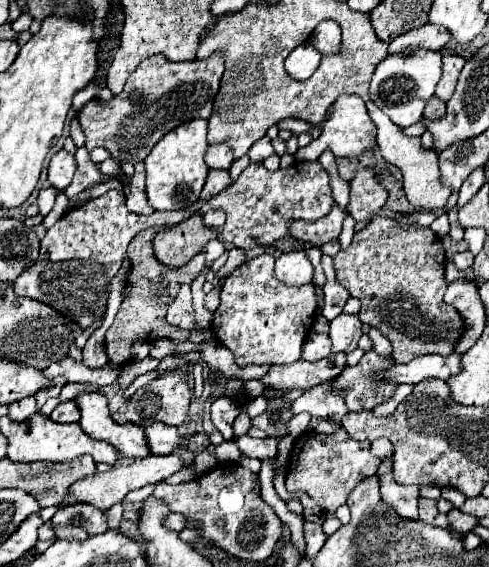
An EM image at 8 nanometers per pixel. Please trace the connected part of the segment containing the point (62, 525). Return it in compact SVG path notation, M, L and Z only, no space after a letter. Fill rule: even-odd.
M74 503L74 505L62 505L56 515L50 519L52 527L54 527L54 533L56 533L56 539L90 539L94 535L100 535L102 531L108 529L106 525L106 515L102 509L98 507L90 507L88 503Z

